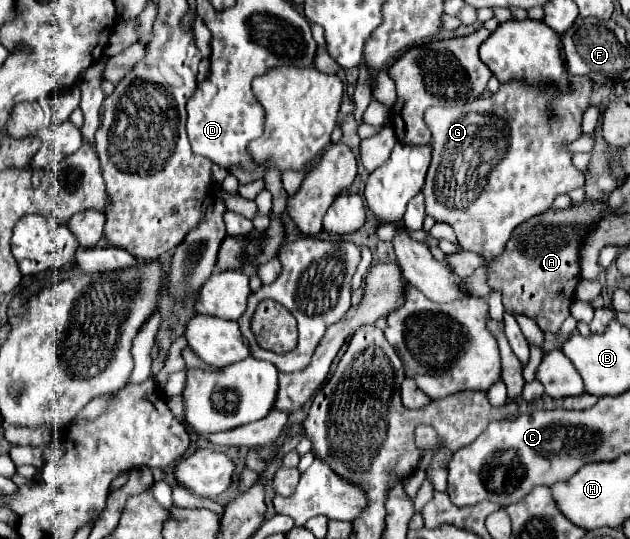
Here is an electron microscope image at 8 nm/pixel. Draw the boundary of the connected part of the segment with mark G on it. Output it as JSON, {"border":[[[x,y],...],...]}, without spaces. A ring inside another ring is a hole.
{"border":[[[570,78],[570,84],[568,84],[568,90],[560,90],[558,86],[554,86],[552,82],[544,82],[544,84],[528,84],[528,82],[502,82],[500,84],[500,90],[496,94],[490,94],[490,96],[482,96],[482,98],[476,98],[474,102],[466,104],[466,106],[442,106],[442,108],[428,108],[426,114],[424,114],[424,122],[426,126],[430,128],[432,132],[432,142],[430,142],[430,148],[432,148],[432,162],[430,162],[430,170],[426,174],[426,182],[424,182],[424,196],[426,196],[426,214],[434,216],[436,220],[440,222],[446,222],[454,228],[456,236],[458,236],[458,244],[464,248],[464,250],[470,250],[470,252],[476,252],[476,254],[482,254],[486,260],[492,260],[496,258],[498,254],[502,254],[504,250],[504,244],[508,242],[512,230],[526,222],[528,218],[536,216],[536,214],[542,214],[546,212],[548,208],[552,208],[552,202],[556,200],[556,196],[560,194],[568,194],[580,186],[584,186],[584,176],[572,166],[572,152],[566,148],[566,144],[574,142],[582,130],[580,130],[580,124],[582,124],[582,114],[586,112],[586,108],[590,106],[590,96],[592,96],[592,82],[590,78]]]}

